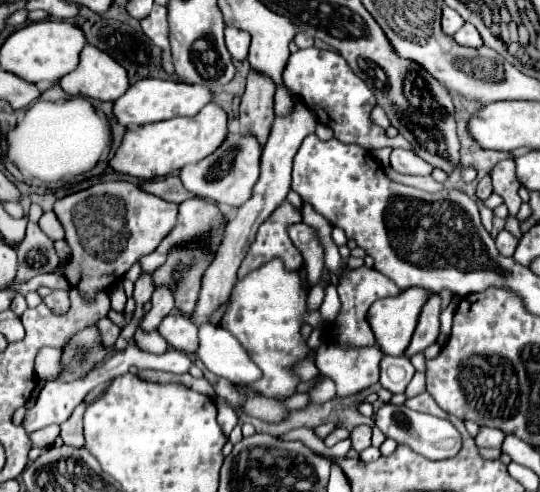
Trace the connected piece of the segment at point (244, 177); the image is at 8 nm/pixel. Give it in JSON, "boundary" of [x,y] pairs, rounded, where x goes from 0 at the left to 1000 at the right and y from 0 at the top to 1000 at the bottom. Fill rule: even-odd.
{"boundary":[[[422,268],[419,289],[411,289],[411,297],[404,305],[396,305],[396,313],[381,317],[374,329],[341,337],[333,346],[333,366],[344,378],[344,386],[352,386],[367,398],[389,402],[404,415],[441,423],[441,419],[448,419],[448,411],[463,407],[470,370],[478,370],[481,313],[485,313],[485,297],[481,297],[481,289],[474,289],[474,280],[467,272]]]}

